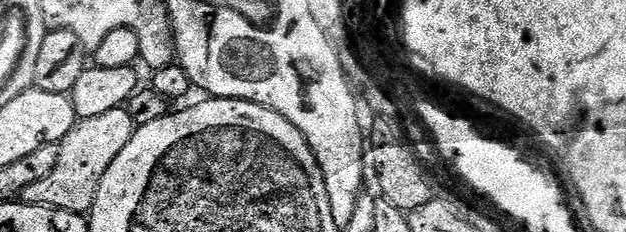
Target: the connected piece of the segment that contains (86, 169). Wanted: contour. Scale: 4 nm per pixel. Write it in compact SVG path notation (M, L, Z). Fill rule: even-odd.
M128 106L111 109L100 117L78 119L77 124L63 137L59 149L59 165L35 185L27 185L23 189L20 202L32 207L50 207L60 211L70 211L76 215L92 212L95 197L99 193L99 185L103 181L103 173L111 169L115 157L127 149L127 141L131 141L135 128L131 121Z

